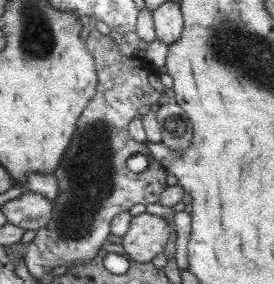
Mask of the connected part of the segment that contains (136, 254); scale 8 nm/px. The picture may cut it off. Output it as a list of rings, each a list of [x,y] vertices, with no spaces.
[[[142,212],[131,217],[129,229],[124,236],[121,236],[121,239],[124,256],[131,263],[147,263],[165,250],[165,246],[169,241],[169,229],[167,229],[167,223],[163,221],[163,218]]]

